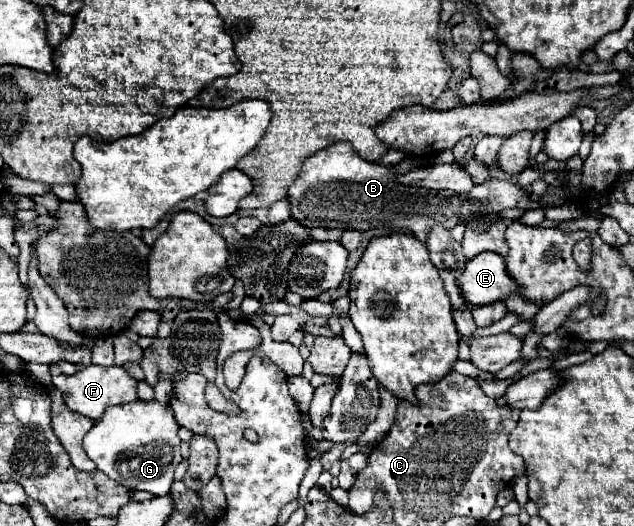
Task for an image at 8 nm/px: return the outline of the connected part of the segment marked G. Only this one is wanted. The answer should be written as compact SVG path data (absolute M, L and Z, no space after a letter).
M134 401L130 405L108 407L106 413L86 433L82 447L96 463L96 469L132 491L148 491L162 497L170 491L174 471L182 461L178 423L168 405L158 401Z

